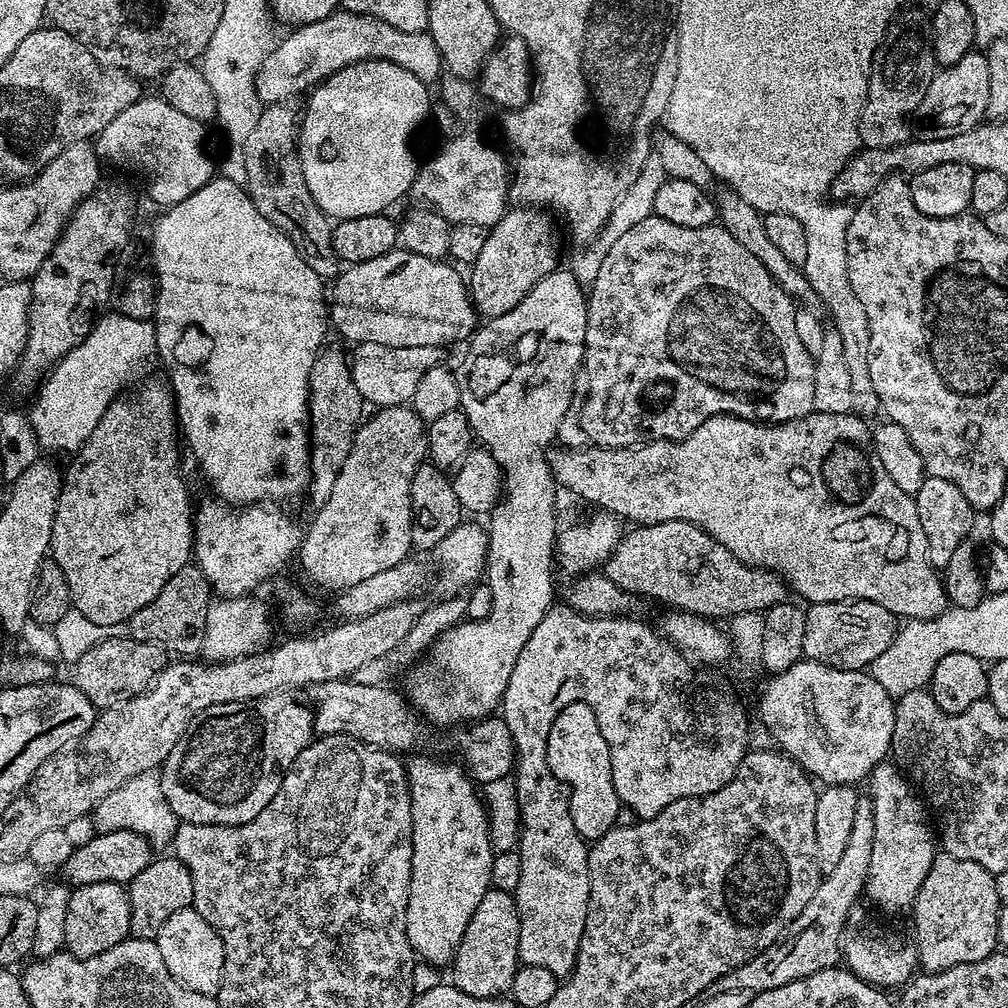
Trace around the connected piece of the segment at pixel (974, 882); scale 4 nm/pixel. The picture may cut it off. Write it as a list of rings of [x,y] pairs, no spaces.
[[[949,852],[936,854],[910,909],[919,967],[924,972],[941,972],[950,966],[978,962],[992,955],[1000,944],[998,914],[1001,907],[993,873],[978,866],[978,862],[954,858]]]

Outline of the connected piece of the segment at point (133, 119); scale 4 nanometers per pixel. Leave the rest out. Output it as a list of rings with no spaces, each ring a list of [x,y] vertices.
[[[144,94],[96,135],[94,147],[101,161],[113,160],[124,168],[141,172],[148,179],[149,198],[167,210],[214,178],[204,128],[201,121],[186,118],[182,110],[174,110],[159,95]]]

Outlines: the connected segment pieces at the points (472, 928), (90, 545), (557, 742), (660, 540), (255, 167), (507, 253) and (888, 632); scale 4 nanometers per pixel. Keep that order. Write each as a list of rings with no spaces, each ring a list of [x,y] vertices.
[[[489,887],[462,934],[462,942],[458,942],[456,953],[452,955],[451,983],[474,998],[503,997],[511,989],[514,974],[521,963],[519,941],[520,911],[515,895]]]
[[[164,382],[144,384],[141,388],[130,392],[121,394],[112,401],[106,414],[102,414],[98,426],[94,426],[90,438],[86,438],[79,452],[71,457],[72,465],[69,466],[68,472],[66,468],[63,473],[60,497],[54,514],[51,559],[56,560],[58,566],[62,566],[62,574],[66,574],[66,586],[70,586],[72,608],[86,614],[86,618],[90,618],[90,622],[98,622],[98,626],[127,625],[128,619],[134,614],[138,614],[138,610],[142,610],[142,606],[146,606],[146,602],[154,602],[154,598],[158,598],[158,590],[162,590],[162,586],[166,586],[166,582],[170,582],[170,578],[174,574],[178,574],[178,570],[182,570],[182,566],[186,566],[193,559],[196,542],[194,500],[188,497],[188,488],[184,485],[183,474],[180,473],[180,448],[176,445],[176,436],[178,440],[176,398],[172,395],[171,387]]]
[[[581,700],[572,701],[554,718],[546,742],[546,768],[572,791],[568,796],[568,816],[578,835],[594,842],[617,827],[622,803],[611,777],[610,750],[598,728],[595,710]]]
[[[675,520],[629,529],[604,561],[602,572],[614,586],[631,592],[633,597],[661,600],[669,609],[716,622],[744,612],[765,613],[789,599],[790,589],[777,572],[743,564],[722,542],[690,522]]]
[[[292,102],[269,104],[262,110],[255,131],[252,131],[245,144],[246,182],[243,187],[254,202],[254,206],[258,206],[258,214],[262,214],[262,218],[274,222],[274,226],[278,226],[278,230],[282,230],[282,234],[286,234],[286,238],[290,238],[290,242],[294,242],[294,250],[298,250],[298,254],[302,254],[302,258],[306,262],[306,266],[310,266],[310,270],[314,270],[321,278],[335,278],[342,271],[342,262],[336,257],[336,251],[332,245],[333,221],[320,209],[318,202],[314,202],[314,194],[310,194],[310,186],[306,186],[298,147],[302,112],[299,107],[295,108],[294,105],[295,103]]]
[[[527,206],[505,211],[498,223],[488,229],[488,237],[476,261],[470,265],[470,295],[481,317],[491,318],[514,310],[522,298],[542,278],[557,271],[560,260],[560,236],[549,213]]]
[[[843,600],[814,604],[806,612],[804,656],[831,668],[859,672],[871,666],[874,658],[894,642],[897,627],[898,617],[890,614],[886,606],[878,606],[878,602]]]

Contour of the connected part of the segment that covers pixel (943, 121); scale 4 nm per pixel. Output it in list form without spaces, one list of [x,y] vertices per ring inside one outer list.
[[[983,51],[967,52],[958,62],[948,68],[940,68],[932,77],[926,90],[926,98],[918,106],[914,117],[914,128],[919,139],[954,138],[954,134],[962,134],[976,127],[988,116],[990,102],[990,66],[987,55]]]

